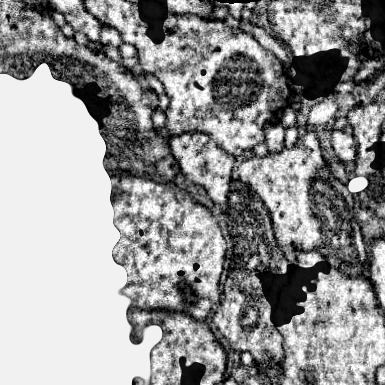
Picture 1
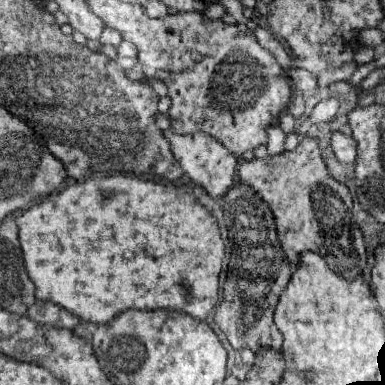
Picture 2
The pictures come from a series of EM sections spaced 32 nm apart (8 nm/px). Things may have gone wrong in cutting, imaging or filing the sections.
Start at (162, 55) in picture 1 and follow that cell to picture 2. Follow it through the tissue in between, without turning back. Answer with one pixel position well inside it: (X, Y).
(221, 82)

